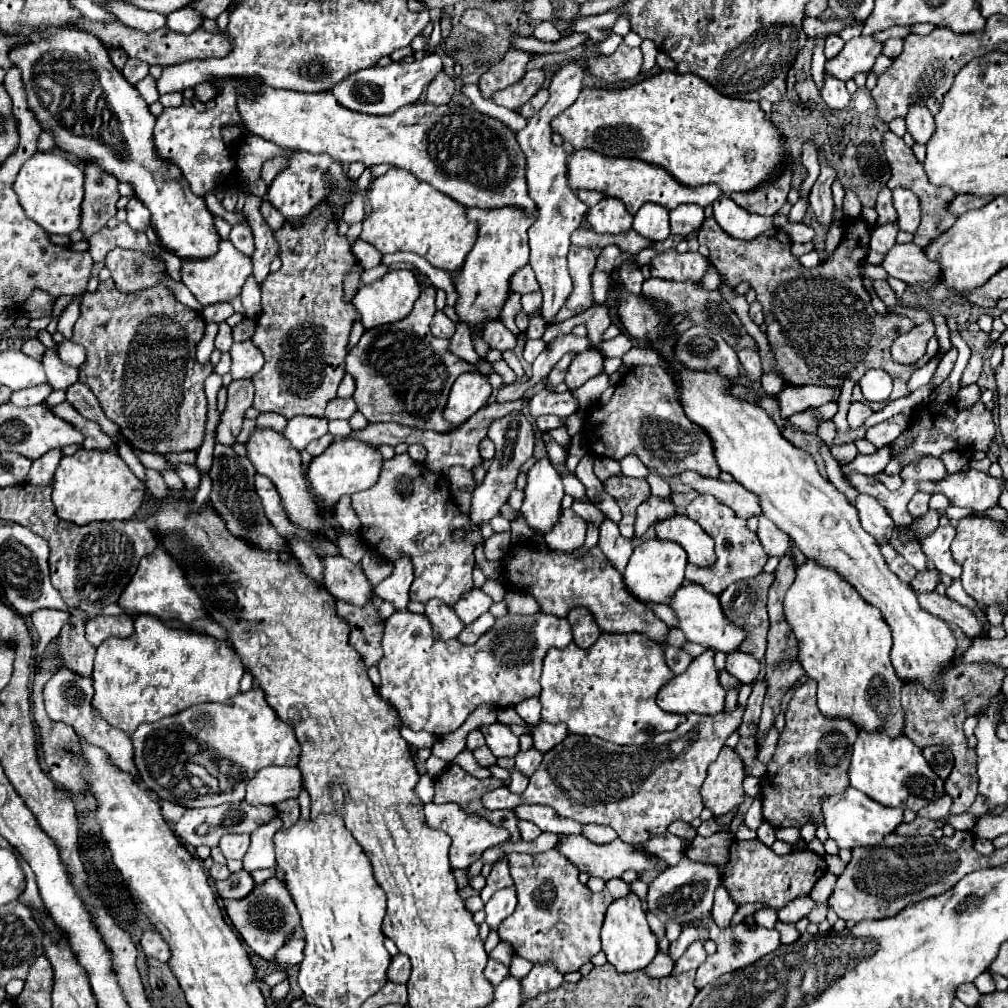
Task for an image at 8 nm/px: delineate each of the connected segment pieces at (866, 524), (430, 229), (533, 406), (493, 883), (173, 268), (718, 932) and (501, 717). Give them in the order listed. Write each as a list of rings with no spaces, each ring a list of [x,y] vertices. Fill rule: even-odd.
[[[858,493],[856,509],[860,515],[862,527],[878,541],[878,545],[888,543],[894,531],[894,521],[886,513],[886,509],[882,509],[882,505],[878,505],[878,501],[866,493]]]
[[[392,167],[386,175],[374,179],[370,203],[372,215],[362,221],[360,239],[374,245],[380,253],[412,251],[422,255],[432,267],[452,273],[462,267],[478,235],[478,223],[468,221],[464,205],[442,195],[432,185],[418,181],[406,169]]]
[[[540,389],[532,399],[530,399],[530,415],[532,419],[538,419],[540,415],[558,415],[558,417],[568,417],[578,409],[576,399],[572,397],[570,391],[564,393],[552,393],[548,389]]]
[[[502,857],[502,859],[498,859],[498,861],[494,863],[494,869],[492,869],[492,873],[490,873],[488,879],[486,879],[486,887],[480,891],[480,897],[482,897],[482,901],[486,903],[486,901],[490,901],[490,897],[492,897],[498,889],[512,887],[512,885],[514,885],[514,883],[512,883],[512,877],[510,877],[508,861],[506,861],[506,857]]]
[[[160,246],[161,255],[164,255],[164,259],[166,259],[166,263],[168,263],[168,275],[172,277],[172,279],[176,279],[176,281],[180,281],[180,269],[182,269],[182,261],[174,255],[174,253],[171,253],[167,249],[164,249],[164,247]]]
[[[710,917],[710,921],[706,921],[706,929],[710,931],[712,941],[716,941],[718,951],[716,951],[714,955],[710,955],[704,965],[698,967],[698,971],[696,971],[696,987],[698,987],[698,989],[702,989],[704,985],[708,985],[710,981],[714,981],[716,977],[720,977],[720,975],[724,975],[724,973],[730,973],[730,971],[742,969],[742,967],[746,967],[746,965],[752,965],[752,963],[758,961],[760,957],[764,957],[764,955],[768,955],[768,953],[772,953],[774,949],[780,947],[780,935],[778,935],[778,931],[776,931],[776,929],[764,929],[764,927],[760,927],[760,925],[756,925],[754,929],[750,929],[748,925],[740,923],[740,925],[736,925],[734,929],[732,929],[732,927],[720,929],[720,927],[714,925],[714,921],[712,921],[712,917]]]
[[[506,707],[506,709],[500,709],[498,711],[498,721],[504,723],[504,725],[521,725],[523,727],[529,727],[529,725],[512,709],[512,707]]]

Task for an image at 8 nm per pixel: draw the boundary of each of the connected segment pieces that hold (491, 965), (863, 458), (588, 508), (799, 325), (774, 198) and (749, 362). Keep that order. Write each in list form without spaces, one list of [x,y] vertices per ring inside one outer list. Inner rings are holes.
[[[490,959],[488,965],[486,965],[486,979],[492,983],[492,985],[500,985],[508,975],[510,975],[510,969],[508,965],[496,961],[496,959]]]
[[[882,447],[882,449],[878,449],[872,455],[858,455],[852,463],[844,465],[842,471],[844,473],[848,473],[848,471],[860,471],[864,475],[872,475],[874,477],[874,475],[878,475],[878,473],[884,471],[884,467],[888,465],[888,461],[890,461],[890,447]]]
[[[576,499],[574,505],[572,505],[572,509],[574,509],[586,523],[594,523],[596,527],[600,527],[602,521],[604,521],[604,515],[602,515],[588,499]]]
[[[862,215],[856,217],[854,221],[844,219],[844,237],[842,237],[838,249],[832,253],[832,257],[828,257],[828,265],[820,265],[820,267],[816,267],[816,271],[814,269],[804,269],[796,261],[796,257],[790,253],[792,241],[788,239],[788,235],[782,229],[770,229],[754,241],[740,241],[740,239],[734,239],[734,237],[722,233],[722,229],[716,225],[716,219],[710,217],[702,223],[702,227],[698,231],[698,241],[702,245],[708,245],[710,263],[718,269],[720,275],[724,275],[724,279],[728,281],[730,287],[736,287],[742,281],[746,281],[754,287],[754,291],[758,295],[758,301],[760,301],[760,305],[766,313],[766,325],[768,325],[766,335],[768,335],[770,349],[772,349],[772,355],[774,355],[772,371],[776,375],[780,375],[786,385],[796,385],[796,387],[798,385],[820,385],[820,387],[842,389],[844,379],[852,379],[854,389],[852,389],[850,401],[860,401],[860,403],[870,405],[872,411],[880,411],[890,401],[908,395],[908,385],[906,383],[908,383],[910,375],[918,367],[928,363],[938,353],[938,347],[926,349],[926,355],[914,365],[900,365],[892,359],[892,355],[890,355],[892,341],[896,337],[900,337],[902,333],[910,331],[916,323],[908,317],[894,315],[894,313],[892,315],[890,313],[878,315],[872,307],[870,295],[864,289],[862,275],[860,275],[860,265],[866,261],[866,255],[868,255],[868,243],[870,243],[872,229],[874,229],[874,225],[870,225]],[[870,369],[884,369],[894,379],[894,391],[892,391],[888,401],[870,403],[870,401],[864,399],[858,381]]]
[[[786,165],[784,171],[776,177],[778,181],[774,179],[770,185],[762,185],[762,189],[750,193],[732,193],[730,199],[748,213],[772,217],[786,203],[786,195],[790,191],[790,177],[792,177],[792,167]]]
[[[742,349],[742,351],[738,351],[738,357],[740,357],[740,363],[742,363],[748,379],[750,379],[752,383],[760,381],[760,377],[762,377],[760,355],[758,355],[756,351],[752,351],[752,349]]]

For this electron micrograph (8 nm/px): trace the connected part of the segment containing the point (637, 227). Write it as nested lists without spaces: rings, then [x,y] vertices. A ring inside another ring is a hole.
[[[646,203],[634,217],[634,231],[652,241],[664,241],[670,235],[668,209],[662,205]]]

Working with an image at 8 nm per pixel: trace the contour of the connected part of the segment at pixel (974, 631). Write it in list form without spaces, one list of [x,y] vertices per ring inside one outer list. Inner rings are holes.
[[[918,593],[918,601],[920,601],[922,609],[926,609],[928,613],[938,615],[952,625],[958,625],[966,633],[966,637],[970,637],[970,639],[988,637],[984,623],[976,617],[976,613],[972,609],[968,609],[948,597],[942,597],[938,593]]]

